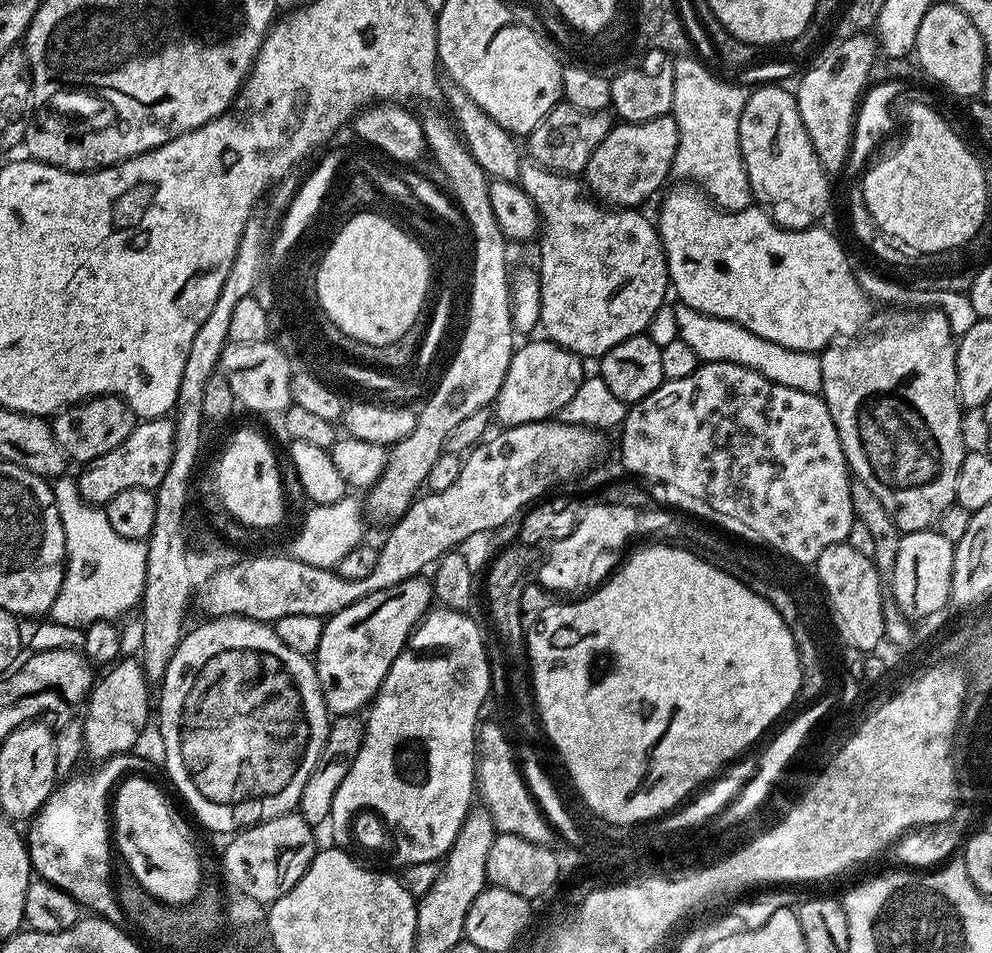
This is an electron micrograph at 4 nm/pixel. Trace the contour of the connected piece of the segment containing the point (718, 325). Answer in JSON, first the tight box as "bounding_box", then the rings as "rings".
{"bounding_box":[675,303,822,393],"rings":[[[677,303],[675,307],[676,328],[680,331],[677,332],[679,339],[684,340],[686,346],[690,346],[690,350],[694,350],[694,354],[700,356],[701,361],[737,364],[743,368],[753,368],[755,372],[763,374],[767,380],[773,380],[782,386],[790,386],[794,390],[806,390],[807,392],[814,393],[820,392],[820,387],[822,386],[822,366],[820,365],[820,358],[817,353],[799,352],[798,350],[790,350],[786,346],[778,346],[766,338],[758,338],[758,334],[754,334],[734,322],[723,320],[717,316],[707,316],[698,310],[688,308],[685,304]]]}

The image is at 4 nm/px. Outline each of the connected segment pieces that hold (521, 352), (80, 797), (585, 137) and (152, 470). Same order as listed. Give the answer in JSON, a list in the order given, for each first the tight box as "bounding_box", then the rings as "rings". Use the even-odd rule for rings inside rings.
[{"bounding_box":[494,338,586,428],"rings":[[[547,338],[534,339],[529,339],[529,344],[521,343],[515,349],[494,403],[495,419],[497,416],[502,422],[501,425],[510,428],[553,419],[574,394],[578,393],[579,386],[586,377],[585,361],[576,353],[552,343]]]},{"bounding_box":[26,755,147,926],"rings":[[[113,755],[93,772],[81,771],[57,783],[31,821],[32,829],[26,832],[33,873],[48,884],[69,892],[89,913],[117,926],[123,925],[126,917],[116,899],[114,880],[112,884],[114,844],[110,839],[110,797],[122,778],[147,773],[147,762],[136,755]]]},{"bounding_box":[527,102,613,177],"rings":[[[561,102],[550,109],[546,118],[542,118],[542,122],[538,122],[538,126],[534,126],[534,130],[528,133],[527,155],[529,152],[532,155],[529,157],[535,163],[552,172],[560,172],[563,176],[579,177],[583,173],[586,162],[590,160],[590,154],[598,150],[598,142],[606,138],[613,123],[613,117],[607,111],[583,112],[570,103]]]},{"bounding_box":[75,417,175,506],"rings":[[[169,417],[137,423],[130,438],[126,438],[122,446],[114,446],[110,454],[102,454],[102,458],[94,458],[79,469],[80,476],[75,477],[78,494],[88,504],[103,506],[110,502],[110,498],[122,494],[122,490],[135,488],[155,490],[170,468],[175,433],[175,421]]]}]

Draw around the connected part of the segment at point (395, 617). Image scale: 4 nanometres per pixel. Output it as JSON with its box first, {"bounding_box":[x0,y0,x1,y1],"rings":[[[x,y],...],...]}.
{"bounding_box":[314,578,433,717],"rings":[[[413,578],[402,582],[397,588],[387,588],[370,594],[354,602],[354,606],[346,606],[346,610],[324,620],[322,642],[318,642],[316,647],[314,663],[316,677],[324,695],[324,705],[333,717],[351,716],[369,707],[370,701],[384,687],[384,680],[388,677],[390,666],[407,648],[409,636],[423,621],[433,600],[431,583],[424,578]]]}

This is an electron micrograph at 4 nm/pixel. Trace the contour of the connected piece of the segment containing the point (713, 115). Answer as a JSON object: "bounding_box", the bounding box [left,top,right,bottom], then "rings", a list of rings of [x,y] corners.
{"bounding_box":[671,58,754,212],"rings":[[[694,58],[673,61],[674,102],[671,115],[679,130],[678,150],[672,163],[672,176],[695,184],[721,211],[741,212],[754,202],[742,158],[738,123],[748,101],[746,88],[720,82]]]}

